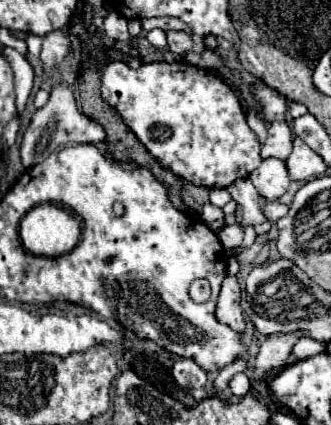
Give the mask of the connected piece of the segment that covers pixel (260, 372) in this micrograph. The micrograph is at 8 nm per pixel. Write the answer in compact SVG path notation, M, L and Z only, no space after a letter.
M271 333L263 339L261 351L255 359L255 379L263 377L271 369L281 369L287 365L287 357L297 339L307 337L307 333Z

